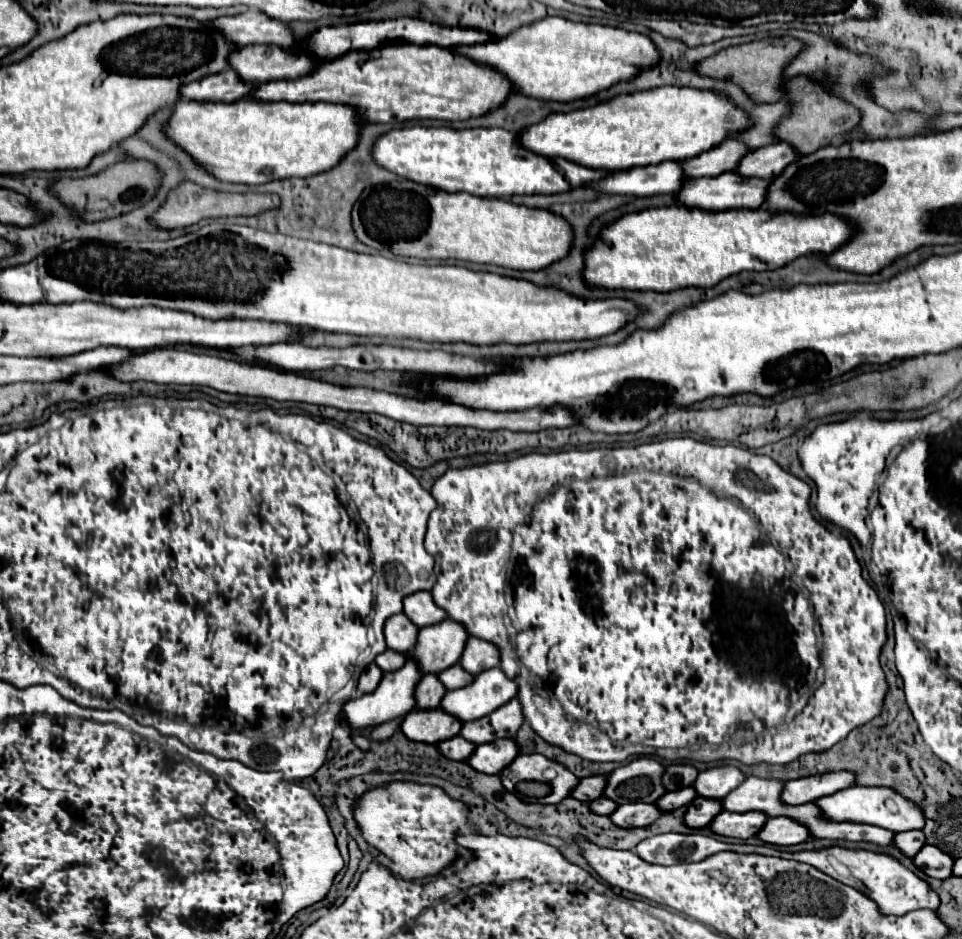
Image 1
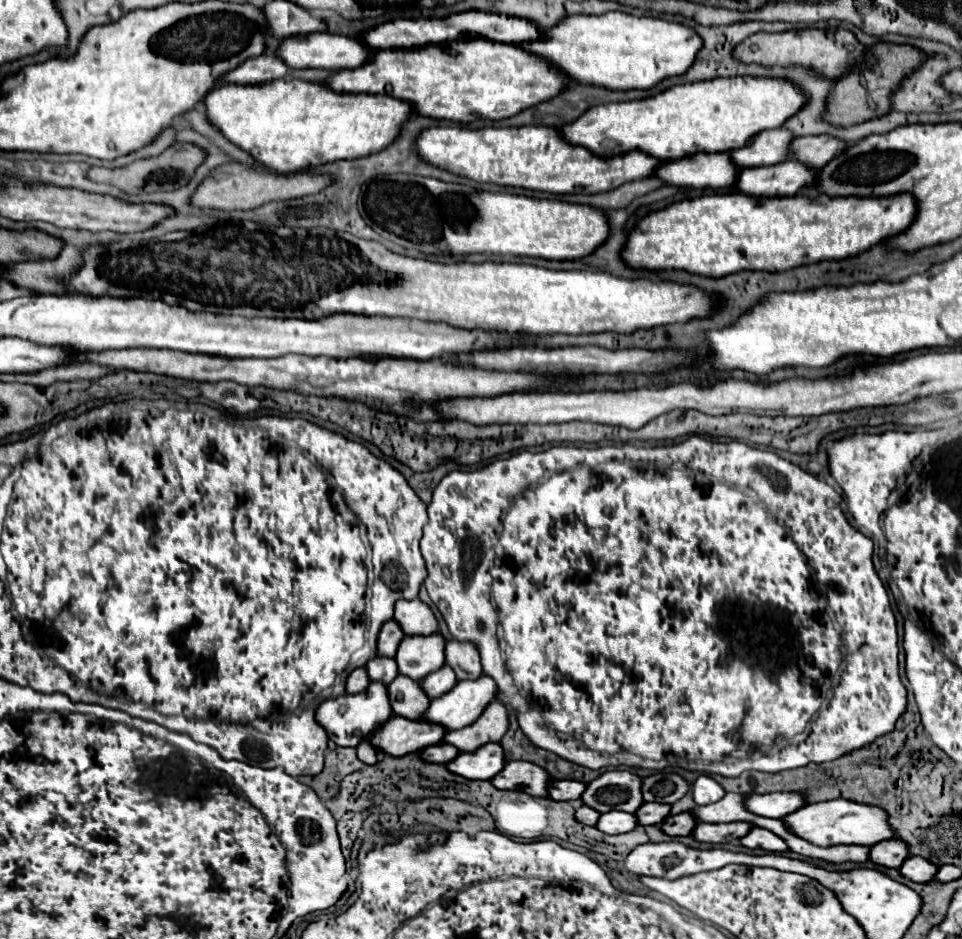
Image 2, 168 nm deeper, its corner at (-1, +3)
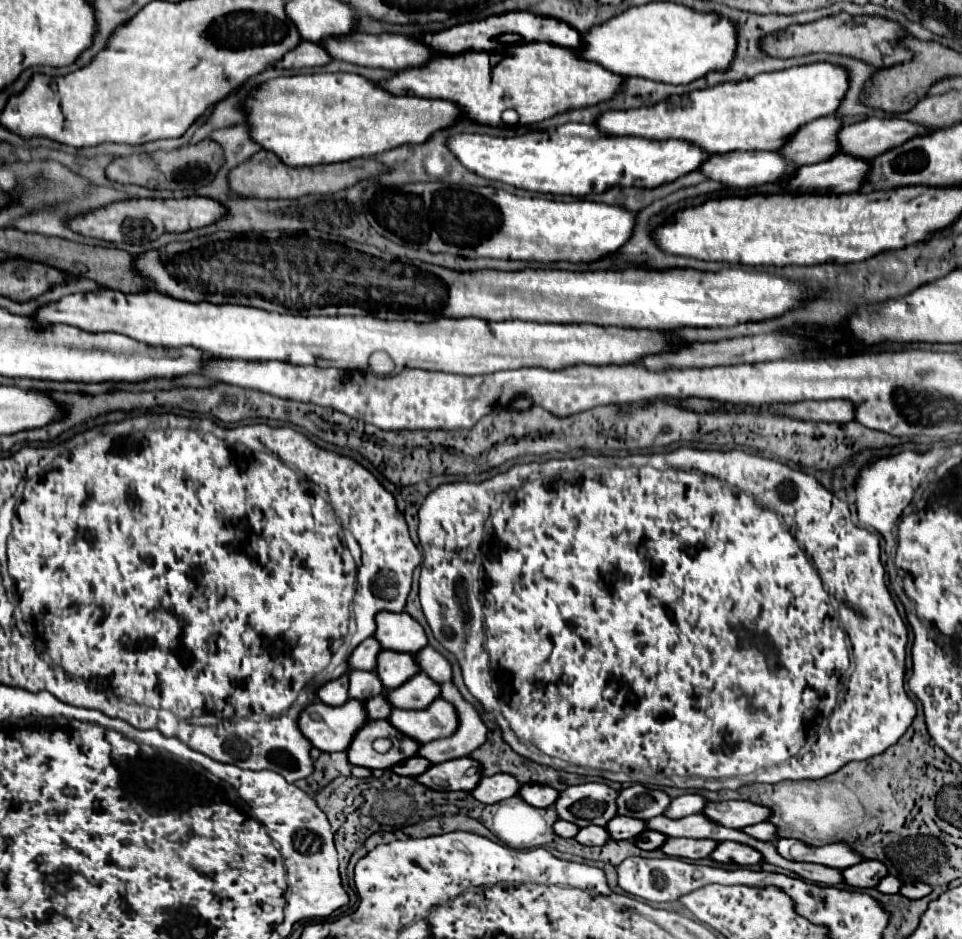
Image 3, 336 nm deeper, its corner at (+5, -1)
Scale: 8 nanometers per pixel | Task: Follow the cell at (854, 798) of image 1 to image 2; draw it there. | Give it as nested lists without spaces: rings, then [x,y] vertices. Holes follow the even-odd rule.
[[[829,800],[829,802],[819,802],[819,804],[807,804],[799,808],[797,812],[791,812],[789,816],[783,816],[781,822],[789,832],[795,836],[815,844],[815,846],[835,846],[835,844],[845,844],[845,846],[873,846],[881,840],[893,838],[893,830],[889,828],[887,814],[881,808],[875,806],[865,806],[857,804],[851,800]]]

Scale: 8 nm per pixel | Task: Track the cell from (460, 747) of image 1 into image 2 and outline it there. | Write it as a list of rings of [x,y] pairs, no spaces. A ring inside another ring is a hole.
[[[441,742],[441,744],[435,744],[435,746],[427,746],[425,750],[419,752],[421,760],[425,762],[435,762],[435,764],[445,764],[445,762],[451,762],[455,756],[457,756],[457,748]]]

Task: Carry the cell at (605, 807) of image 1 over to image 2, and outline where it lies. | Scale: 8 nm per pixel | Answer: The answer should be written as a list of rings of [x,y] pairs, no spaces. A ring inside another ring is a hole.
[[[579,806],[579,808],[575,810],[575,820],[577,820],[577,822],[583,822],[583,824],[587,824],[587,826],[595,826],[595,824],[597,824],[597,818],[599,818],[599,812],[595,812],[595,810],[589,808],[589,806]]]

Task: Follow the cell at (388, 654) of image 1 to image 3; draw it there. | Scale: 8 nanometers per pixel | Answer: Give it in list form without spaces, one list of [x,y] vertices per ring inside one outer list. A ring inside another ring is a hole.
[[[353,670],[353,672],[349,672],[349,682],[351,682],[349,684],[349,698],[367,700],[367,698],[383,692],[383,684],[375,672]]]

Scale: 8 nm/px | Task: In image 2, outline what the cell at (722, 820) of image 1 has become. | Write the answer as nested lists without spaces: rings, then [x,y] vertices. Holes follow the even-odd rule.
[[[729,822],[729,824],[697,824],[693,828],[693,836],[697,842],[707,844],[725,844],[729,840],[741,838],[751,830],[751,824],[745,822]]]

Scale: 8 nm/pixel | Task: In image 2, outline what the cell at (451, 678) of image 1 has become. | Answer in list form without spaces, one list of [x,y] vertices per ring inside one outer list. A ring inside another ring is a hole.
[[[445,664],[439,670],[435,670],[429,676],[425,676],[421,680],[421,688],[429,696],[429,700],[435,700],[437,696],[443,696],[445,692],[449,692],[455,686],[455,682],[457,682],[455,672]]]

